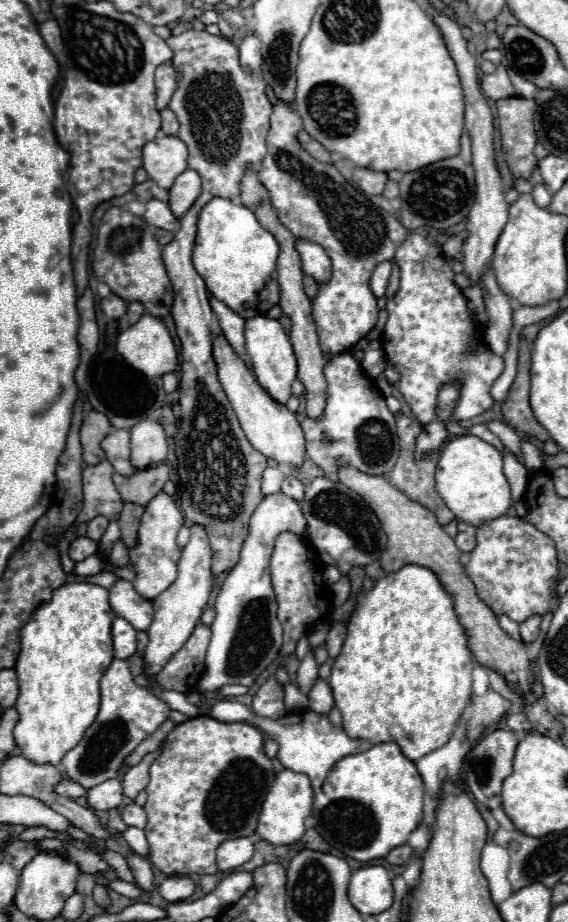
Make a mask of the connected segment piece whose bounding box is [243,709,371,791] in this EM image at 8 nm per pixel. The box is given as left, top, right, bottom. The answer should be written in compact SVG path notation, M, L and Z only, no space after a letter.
M303 711L303 713L289 713L277 721L273 719L263 719L263 717L257 717L257 715L251 715L251 719L243 719L243 721L249 721L253 725L257 725L259 729L263 729L267 733L269 739L277 741L279 745L279 753L277 753L277 759L281 761L281 765L285 769L291 769L291 771L297 771L297 773L303 773L311 779L311 785L315 791L321 789L329 769L341 761L343 757L347 755L353 755L353 753L361 753L365 749L369 749L371 745L367 741L361 741L361 739L351 739L341 727L333 727L329 723L329 717L317 717L317 713L313 711Z

